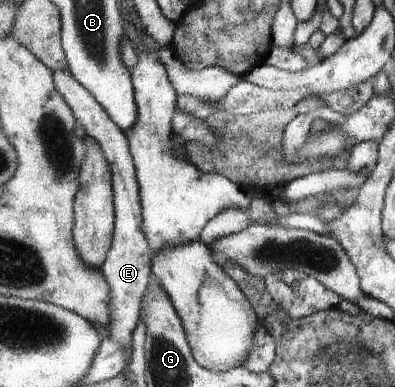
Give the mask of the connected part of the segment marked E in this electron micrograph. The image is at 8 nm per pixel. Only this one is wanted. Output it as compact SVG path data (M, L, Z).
M69 69L56 71L53 76L56 88L75 113L76 120L85 128L89 137L93 137L100 145L111 172L115 196L115 235L112 250L103 264L101 273L108 283L111 298L109 301L109 335L114 342L128 348L135 342L135 330L141 321L144 295L153 275L151 248L143 233L143 203L140 203L140 185L136 179L134 157L130 153L126 132L114 123L92 93L69 73Z

